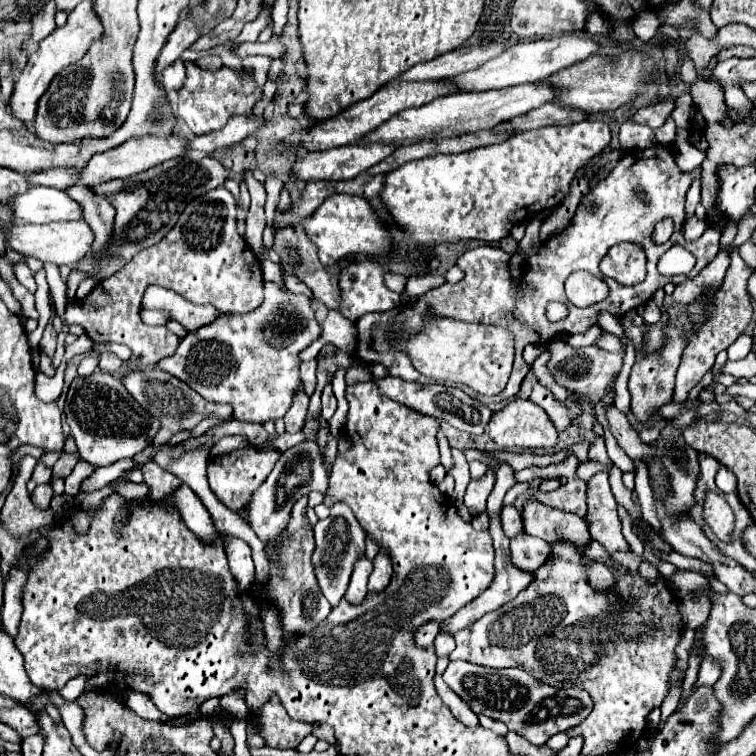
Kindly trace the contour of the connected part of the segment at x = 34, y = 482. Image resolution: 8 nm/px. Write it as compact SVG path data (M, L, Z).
M38 463L33 471L30 480L27 483L27 490L31 493L39 484L48 484L52 479L52 469L46 467L43 463Z

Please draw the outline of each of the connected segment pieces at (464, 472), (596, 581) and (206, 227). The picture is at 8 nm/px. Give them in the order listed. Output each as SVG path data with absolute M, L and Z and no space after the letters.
M451 448L452 459L454 459L454 465L452 469L448 471L448 475L454 477L456 481L456 489L454 493L450 495L454 505L458 507L462 503L462 497L464 497L464 491L466 491L466 485L470 483L470 471L468 471L468 461L464 457L464 453L460 449Z
M596 563L596 565L590 569L590 585L592 585L594 589L610 589L614 583L616 583L616 579L614 579L612 573L606 569L606 565Z
M216 187L214 191L208 191L206 195L190 201L186 205L184 213L180 215L178 223L172 227L172 231L162 241L158 241L158 245L152 245L146 251L140 251L138 255L134 255L134 259L126 267L122 267L122 271L116 271L112 277L100 281L96 285L96 289L82 303L74 301L72 305L68 305L66 323L68 325L72 325L72 323L82 325L86 329L86 335L94 343L110 343L110 341L124 343L132 351L132 357L124 363L124 369L120 373L120 375L124 375L134 367L154 365L162 357L172 355L178 347L178 341L180 341L178 336L165 326L148 327L140 321L140 311L142 311L140 299L142 299L144 289L148 285L162 285L166 289L172 289L174 293L182 295L190 303L212 303L222 313L250 313L250 311L254 311L258 305L262 305L262 285L264 285L262 265L260 265L260 259L248 247L246 239L238 233L236 223L238 223L236 199L226 187Z

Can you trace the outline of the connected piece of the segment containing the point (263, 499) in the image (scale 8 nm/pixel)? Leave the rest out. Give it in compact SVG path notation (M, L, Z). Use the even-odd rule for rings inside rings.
M338 349L333 357L327 356L325 353L320 352L320 363L317 367L317 386L314 395L310 397L310 405L308 405L308 413L306 413L306 421L304 421L304 427L302 427L302 433L304 433L304 441L286 449L278 463L274 465L272 473L268 475L268 479L258 487L258 491L254 491L254 495L250 497L250 503L246 503L244 511L240 513L240 517L244 521L250 521L250 527L254 527L256 535L264 541L264 543L270 543L270 541L278 541L278 535L284 531L286 523L288 523L288 515L290 515L290 509L292 505L302 497L306 495L308 491L316 489L318 491L318 483L328 483L328 473L322 465L322 453L318 449L318 443L314 439L314 431L318 431L318 419L322 417L320 411L321 407L321 393L322 389L326 386L326 383L332 381L335 372L339 368L349 369L351 367L351 357L347 353Z

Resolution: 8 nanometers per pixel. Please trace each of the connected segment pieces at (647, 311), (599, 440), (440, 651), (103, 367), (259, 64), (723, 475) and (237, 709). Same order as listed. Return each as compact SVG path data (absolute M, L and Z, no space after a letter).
M653 300L638 306L636 311L643 318L644 322L648 324L656 323L661 319L661 310Z
M596 436L592 446L590 447L588 456L589 460L603 464L611 464L611 460L606 452L604 439L602 437Z
M440 633L436 637L436 641L434 641L434 649L436 649L438 657L448 657L454 651L454 639L444 635L444 633Z
M102 353L100 355L100 365L98 369L104 373L116 373L122 367L122 359L116 357L114 353Z
M246 57L242 61L242 67L252 69L254 81L260 83L260 87L262 87L266 83L266 75L268 75L268 69L270 69L270 57Z
M722 467L722 469L718 471L718 475L716 475L716 485L718 485L718 489L720 489L722 493L736 493L736 483L738 483L738 479L734 479L734 473L732 473L730 469Z
M238 688L232 693L221 697L220 705L224 710L227 710L231 715L239 718L246 719L250 713L245 703L245 690Z

